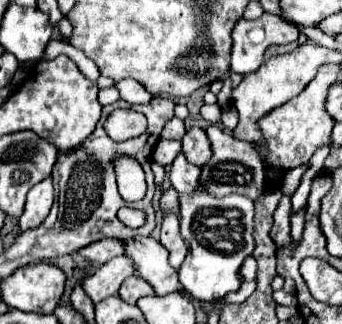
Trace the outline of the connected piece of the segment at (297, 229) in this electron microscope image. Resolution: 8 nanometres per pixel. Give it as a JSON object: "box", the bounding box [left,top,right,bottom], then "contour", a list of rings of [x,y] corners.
{"box":[291,208,305,240],"contour":[[[305,208],[299,210],[299,212],[295,212],[291,216],[291,238],[293,240],[301,240],[301,236],[303,236],[303,224],[305,224]]]}

